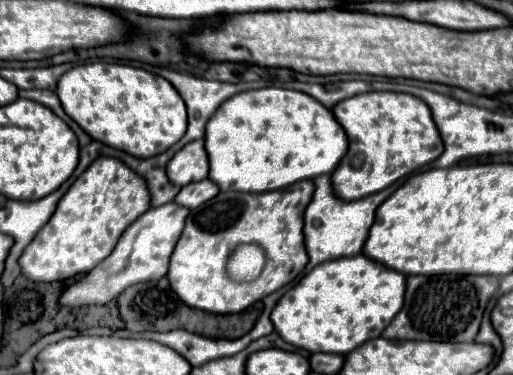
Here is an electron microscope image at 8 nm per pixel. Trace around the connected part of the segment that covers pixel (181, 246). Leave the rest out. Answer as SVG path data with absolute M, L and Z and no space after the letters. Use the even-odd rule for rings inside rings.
M301 180L289 188L265 194L219 192L213 200L191 210L185 220L183 234L171 254L171 266L167 272L171 290L191 308L213 314L233 314L249 308L253 302L269 296L287 282L293 282L307 264L303 212L313 196L313 190L315 186L311 180ZM243 244L257 244L263 248L265 268L257 280L233 282L225 266L235 248Z

